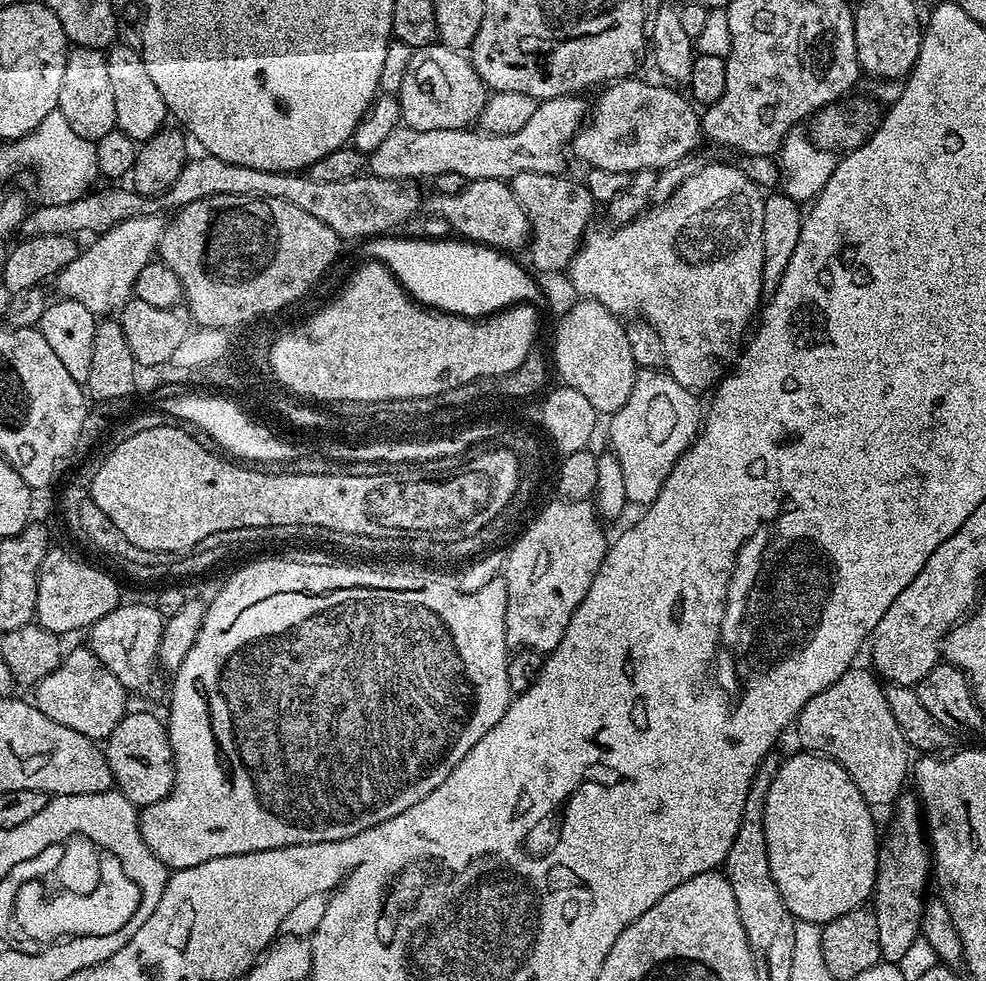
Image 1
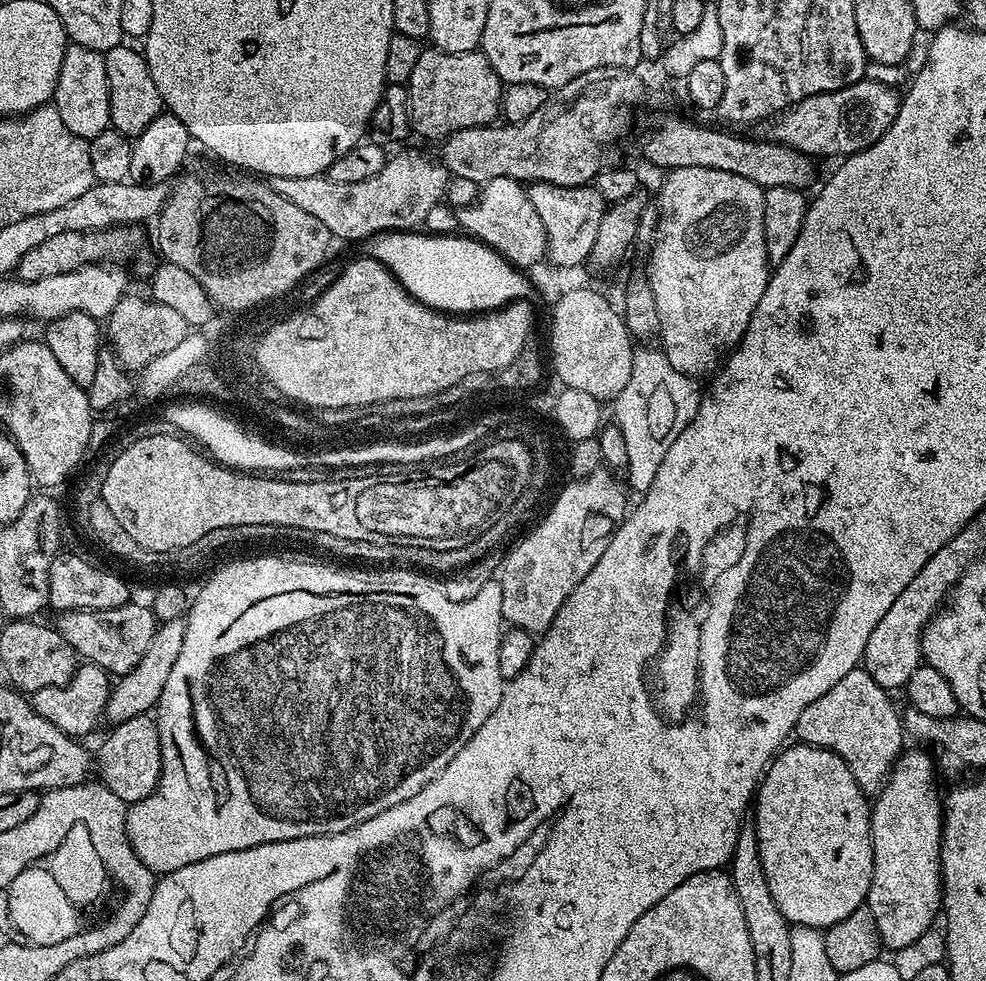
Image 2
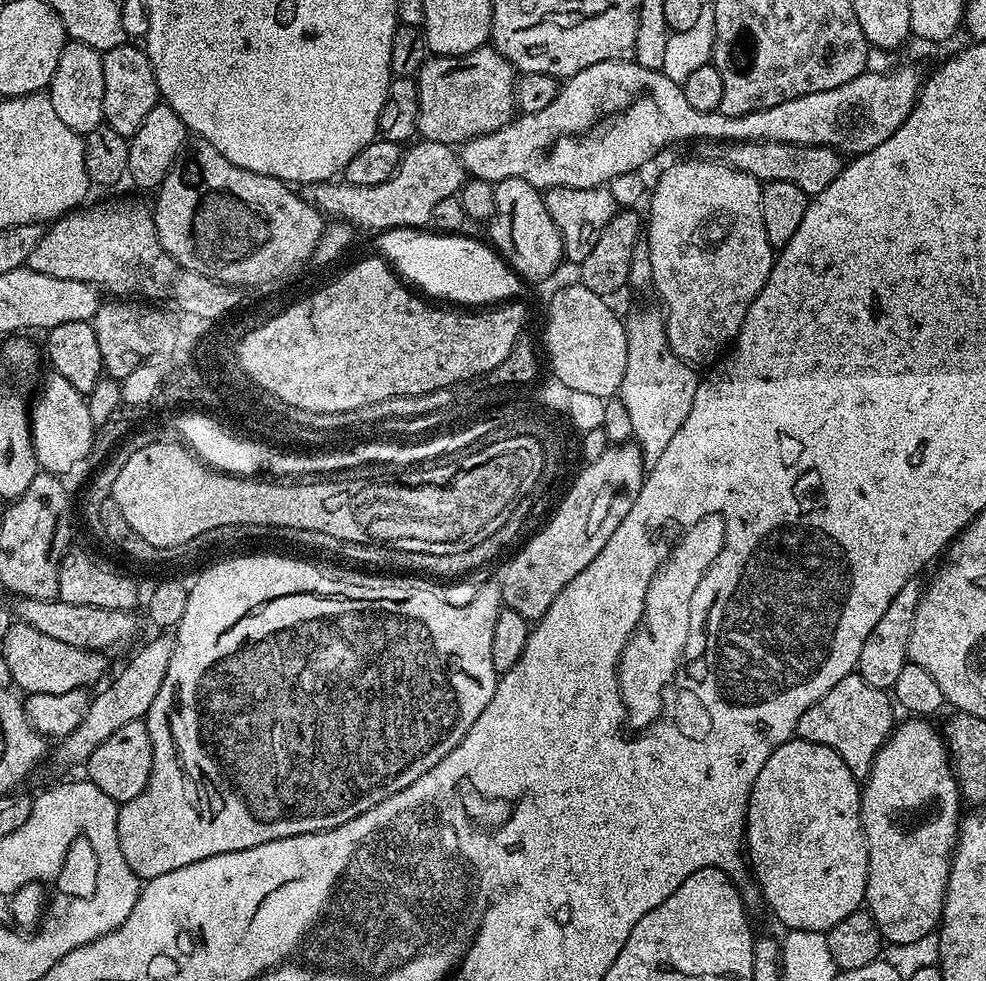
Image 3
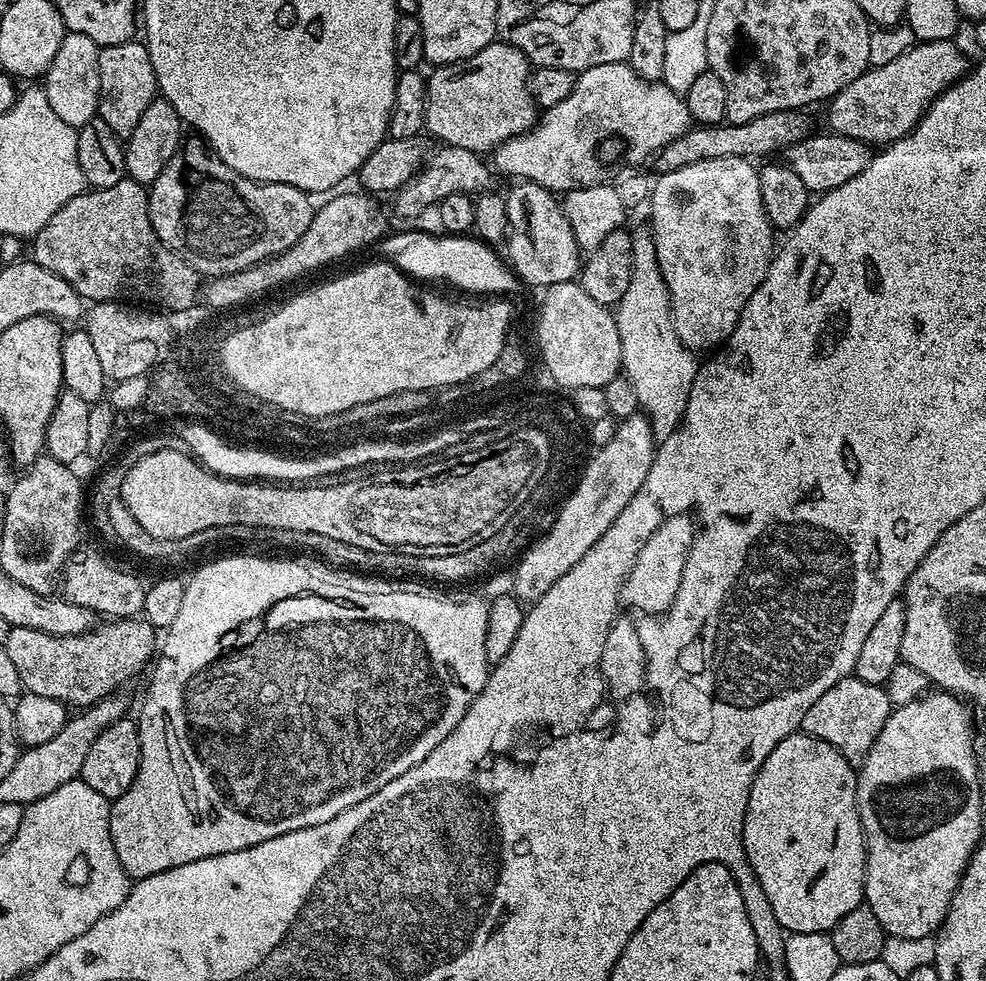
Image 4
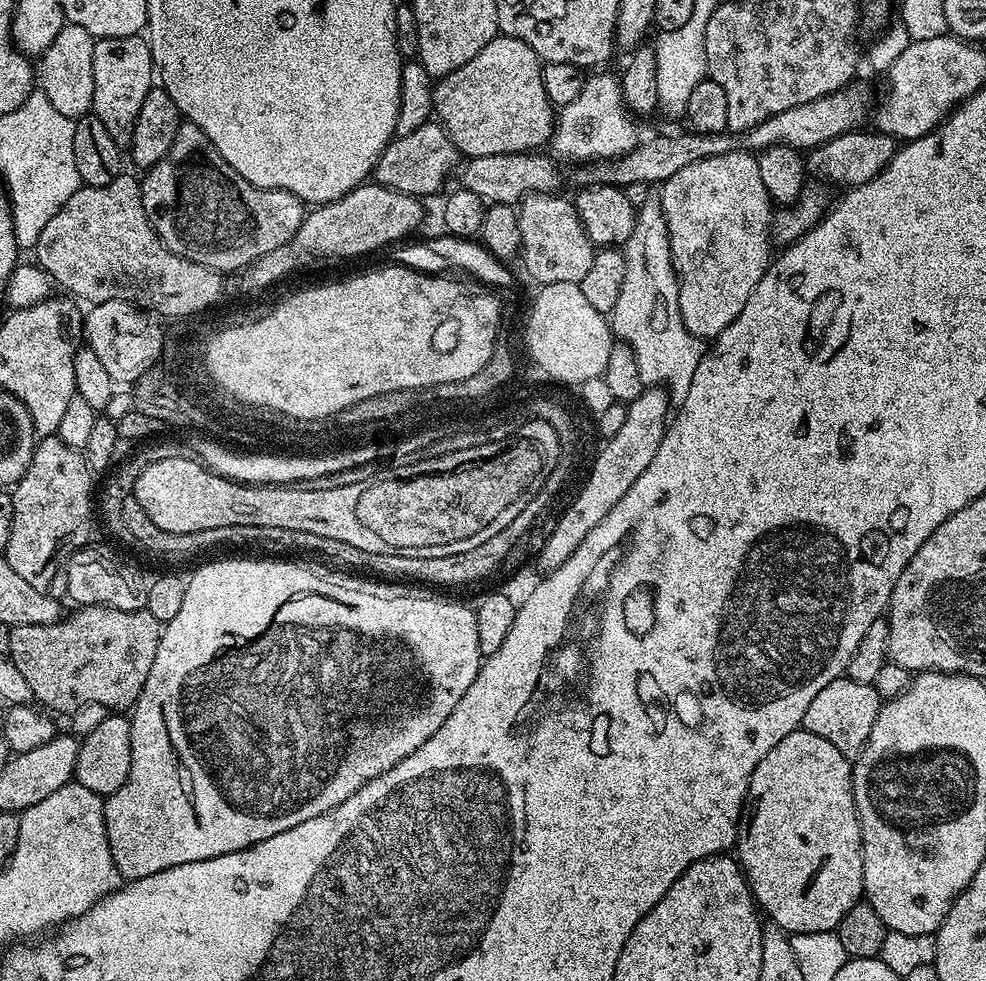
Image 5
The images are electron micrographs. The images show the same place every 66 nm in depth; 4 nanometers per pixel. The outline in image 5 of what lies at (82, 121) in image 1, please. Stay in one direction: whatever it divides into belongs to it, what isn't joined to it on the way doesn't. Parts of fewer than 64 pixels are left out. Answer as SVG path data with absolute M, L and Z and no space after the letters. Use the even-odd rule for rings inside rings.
M65 23L62 30L58 30L54 42L44 51L43 56L38 60L38 88L50 98L50 103L61 112L66 114L66 118L77 121L81 116L89 115L94 102L94 46L97 37L91 36L82 26Z

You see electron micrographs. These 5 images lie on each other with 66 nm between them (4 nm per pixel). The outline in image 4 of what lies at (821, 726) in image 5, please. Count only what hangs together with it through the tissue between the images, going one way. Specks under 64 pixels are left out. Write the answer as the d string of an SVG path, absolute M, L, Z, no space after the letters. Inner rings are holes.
M853 674L834 682L834 686L806 710L800 728L807 736L830 742L846 762L859 766L864 763L866 754L870 754L870 746L874 746L878 734L882 734L882 726L886 726L886 718L893 707L883 686L862 682Z

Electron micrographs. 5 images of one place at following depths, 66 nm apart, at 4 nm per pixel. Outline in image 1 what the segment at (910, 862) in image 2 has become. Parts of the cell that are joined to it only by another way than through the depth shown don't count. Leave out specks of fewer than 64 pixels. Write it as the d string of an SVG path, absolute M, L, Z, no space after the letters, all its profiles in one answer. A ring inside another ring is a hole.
M912 794L901 795L894 805L894 811L896 813L892 816L888 837L885 840L883 837L878 852L874 889L880 955L889 964L899 964L909 946L921 939L926 903L924 887L930 884L930 844L922 831L922 809L917 797Z

